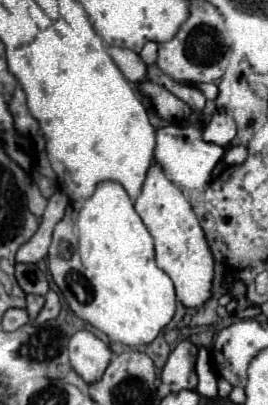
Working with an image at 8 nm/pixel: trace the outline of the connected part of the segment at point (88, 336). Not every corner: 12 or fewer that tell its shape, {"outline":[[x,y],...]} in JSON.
{"outline":[[88,330],[70,338],[74,372],[86,384],[102,378],[112,358],[108,344]]}

